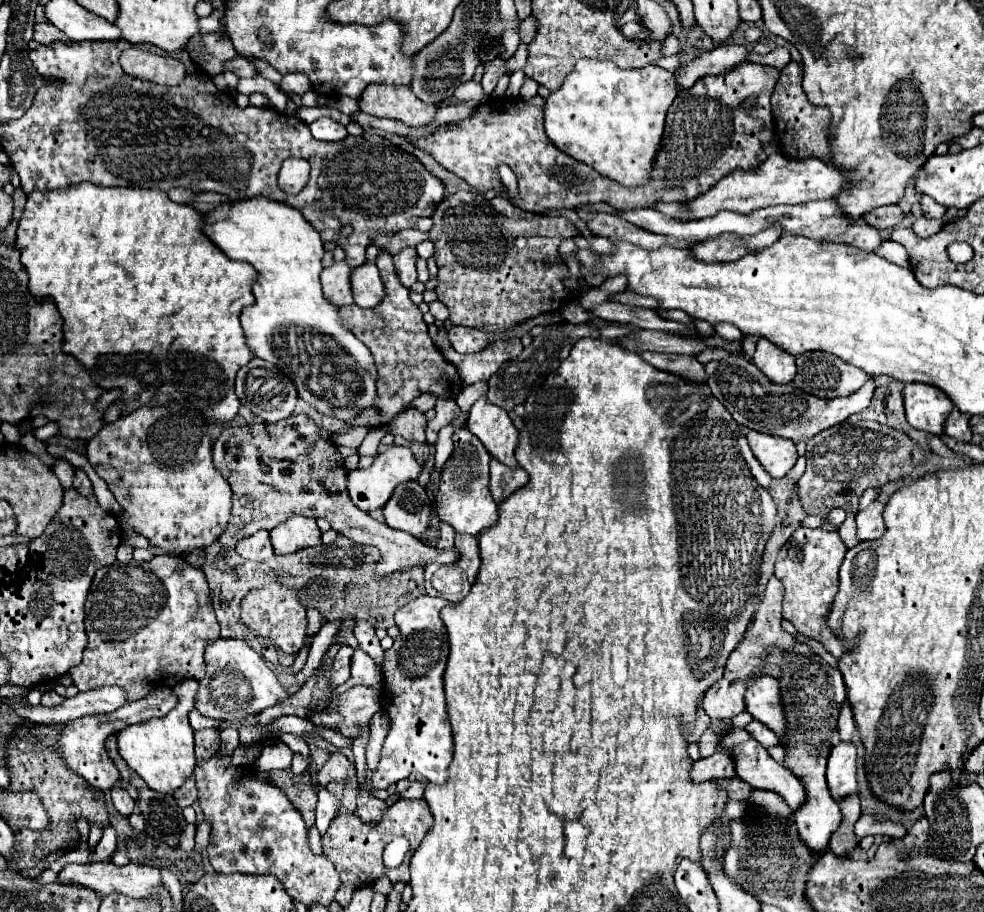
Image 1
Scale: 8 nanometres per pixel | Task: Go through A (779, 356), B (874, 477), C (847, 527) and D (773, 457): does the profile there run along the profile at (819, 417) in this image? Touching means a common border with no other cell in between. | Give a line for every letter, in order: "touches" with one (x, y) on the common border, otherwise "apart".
A: touches (766, 376)
B: touches (826, 428)
C: apart
D: touches (772, 435)

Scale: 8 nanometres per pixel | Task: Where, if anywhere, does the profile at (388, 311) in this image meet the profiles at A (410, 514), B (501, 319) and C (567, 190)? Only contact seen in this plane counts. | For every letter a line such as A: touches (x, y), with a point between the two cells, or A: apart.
A: apart
B: touches (450, 363)
C: apart

